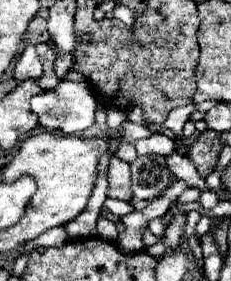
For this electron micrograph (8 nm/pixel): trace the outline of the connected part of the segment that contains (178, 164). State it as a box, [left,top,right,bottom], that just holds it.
[167,151,205,191]

